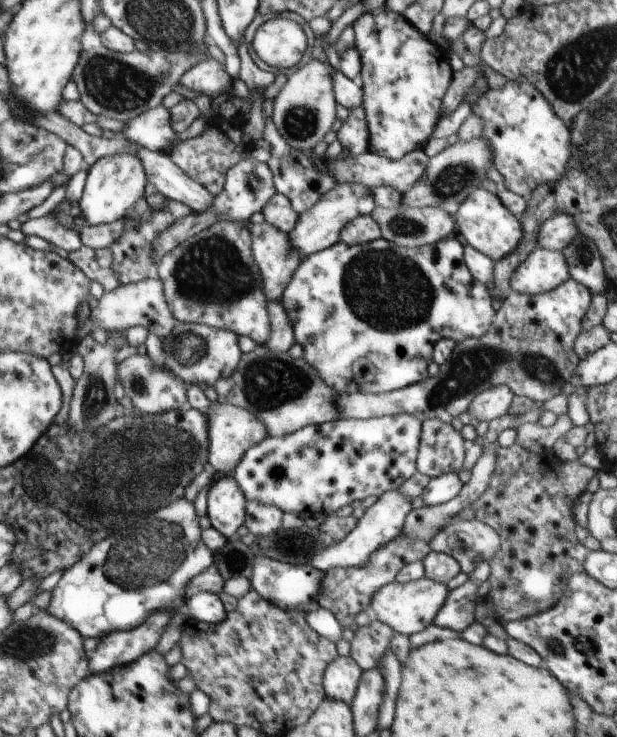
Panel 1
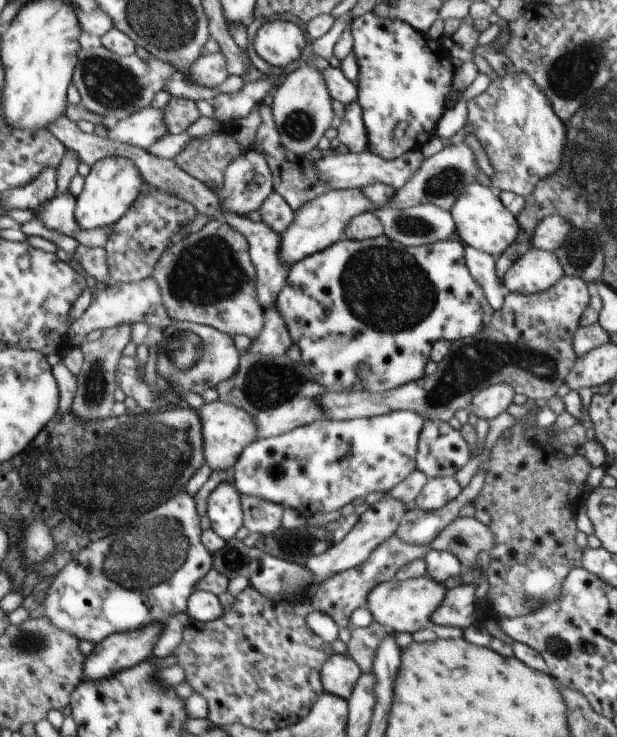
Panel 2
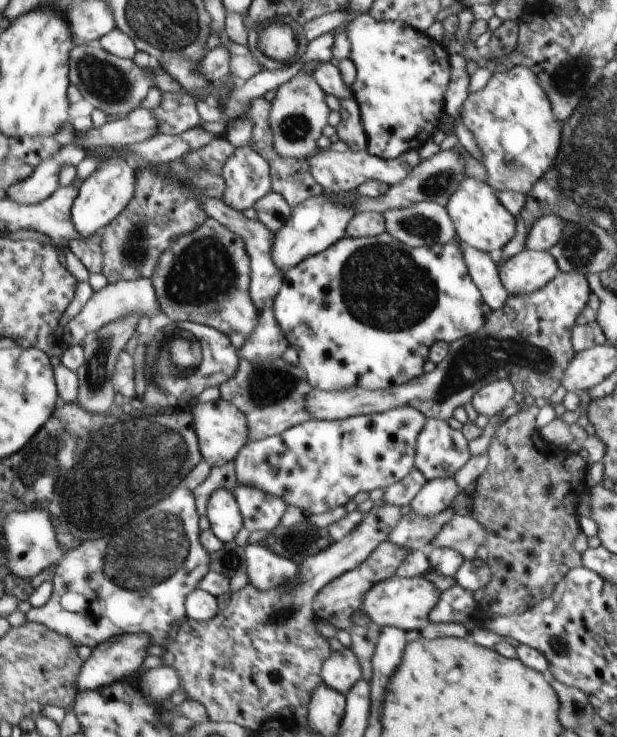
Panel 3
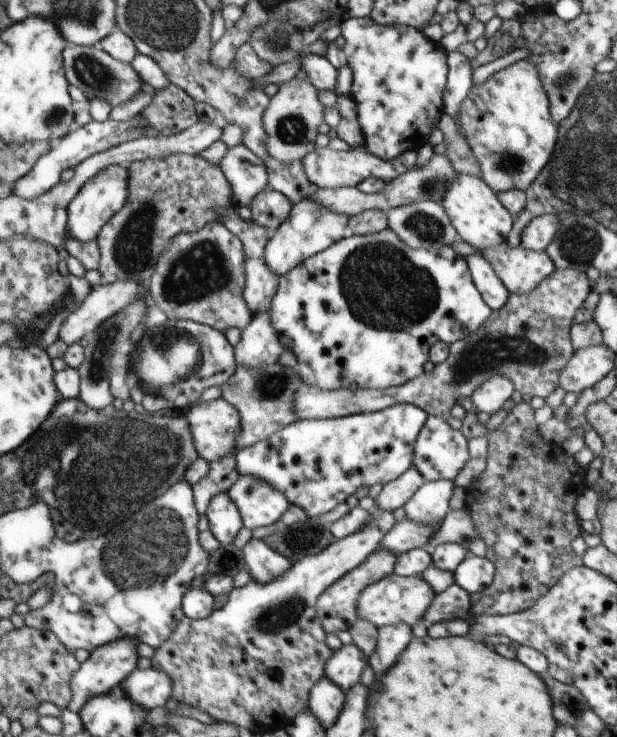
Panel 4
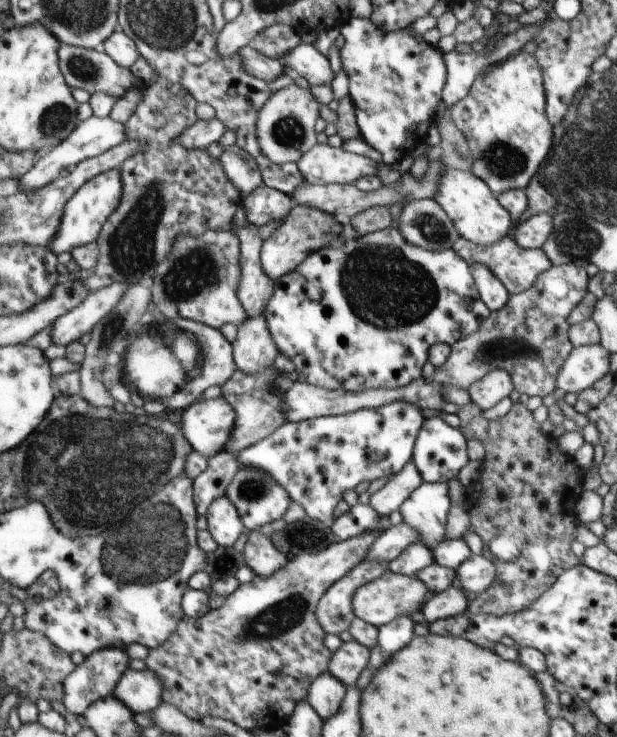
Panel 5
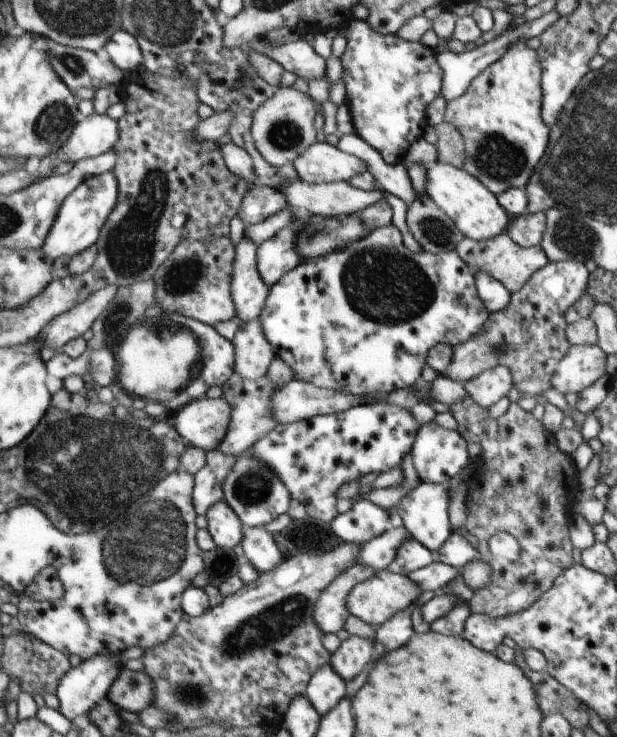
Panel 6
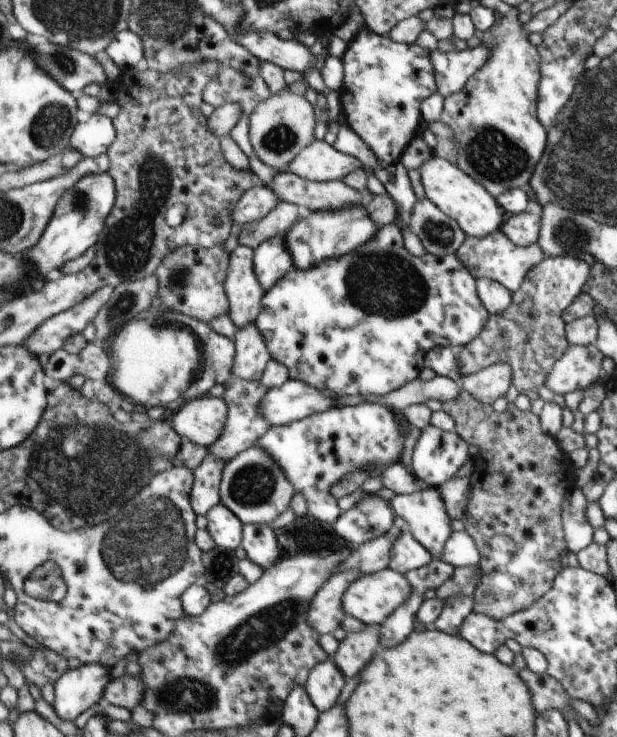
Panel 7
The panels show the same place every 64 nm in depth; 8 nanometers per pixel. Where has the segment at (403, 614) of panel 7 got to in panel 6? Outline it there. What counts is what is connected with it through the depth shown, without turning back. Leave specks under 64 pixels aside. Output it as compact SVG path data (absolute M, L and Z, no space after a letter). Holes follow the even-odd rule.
M436 559L433 564L416 570L407 576L414 583L417 583L421 587L422 593L427 596L441 593L444 586L458 577L459 573L461 573L460 569L443 564ZM413 603L408 609L398 612L393 618L376 628L374 642L382 644L386 649L385 653L405 646L415 634L412 615L416 605L418 603Z

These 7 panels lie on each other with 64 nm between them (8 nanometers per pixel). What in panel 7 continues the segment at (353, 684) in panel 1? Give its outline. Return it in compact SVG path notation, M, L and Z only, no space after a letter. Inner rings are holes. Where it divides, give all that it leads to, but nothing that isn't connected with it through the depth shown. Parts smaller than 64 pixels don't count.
M365 625L358 632L350 632L339 642L336 653L330 659L338 666L343 676L352 678L370 663L374 651L380 646L377 626Z

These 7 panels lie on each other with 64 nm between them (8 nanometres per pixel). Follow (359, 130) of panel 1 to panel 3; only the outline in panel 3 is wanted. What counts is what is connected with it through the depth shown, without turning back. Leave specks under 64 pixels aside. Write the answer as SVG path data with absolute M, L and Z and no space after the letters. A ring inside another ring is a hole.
M353 98L340 99L342 120L336 127L338 138L354 151L367 150L366 136L360 118L358 104Z

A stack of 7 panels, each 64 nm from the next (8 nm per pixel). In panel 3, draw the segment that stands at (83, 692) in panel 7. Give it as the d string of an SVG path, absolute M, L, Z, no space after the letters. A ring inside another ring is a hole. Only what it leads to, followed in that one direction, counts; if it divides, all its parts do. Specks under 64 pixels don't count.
M122 634L98 644L92 650L90 658L82 664L82 669L76 678L77 689L79 691L96 690L102 686L110 686L114 682L122 682L124 678L134 677L147 657L148 646L150 645L148 634Z

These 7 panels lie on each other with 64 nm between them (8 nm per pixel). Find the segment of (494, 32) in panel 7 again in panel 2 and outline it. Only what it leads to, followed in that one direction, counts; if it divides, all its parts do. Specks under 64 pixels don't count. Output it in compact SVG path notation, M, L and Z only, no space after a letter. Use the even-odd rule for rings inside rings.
M514 73L499 77L491 82L483 93L467 102L467 109L469 110L467 120L474 125L474 135L484 147L494 168L494 177L491 181L496 191L511 191L527 199L538 182L558 172L565 154L566 127L530 75Z

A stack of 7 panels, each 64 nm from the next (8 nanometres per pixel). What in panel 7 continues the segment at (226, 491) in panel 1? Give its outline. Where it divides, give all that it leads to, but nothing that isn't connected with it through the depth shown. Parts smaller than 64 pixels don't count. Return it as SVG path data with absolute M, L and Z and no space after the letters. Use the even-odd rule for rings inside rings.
M222 503L216 504L206 514L206 519L206 530L215 545L235 552L242 543L243 523Z

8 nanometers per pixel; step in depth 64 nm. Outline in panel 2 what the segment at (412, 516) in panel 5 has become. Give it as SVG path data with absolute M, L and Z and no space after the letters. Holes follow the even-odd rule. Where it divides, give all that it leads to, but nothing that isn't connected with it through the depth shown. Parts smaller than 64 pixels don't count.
M454 475L431 478L427 480L415 501L418 507L427 511L441 509L444 504L454 500L460 491L460 484Z

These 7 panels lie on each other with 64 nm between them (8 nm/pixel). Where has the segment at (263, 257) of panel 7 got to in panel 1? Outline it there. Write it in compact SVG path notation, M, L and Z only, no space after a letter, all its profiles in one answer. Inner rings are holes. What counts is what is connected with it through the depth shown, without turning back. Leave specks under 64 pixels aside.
M336 184L329 192L326 192L315 206L310 210L304 210L298 214L298 222L292 232L288 232L292 248L304 258L331 248L340 241L340 234L354 218L369 216L377 208L372 198L370 189L358 184Z

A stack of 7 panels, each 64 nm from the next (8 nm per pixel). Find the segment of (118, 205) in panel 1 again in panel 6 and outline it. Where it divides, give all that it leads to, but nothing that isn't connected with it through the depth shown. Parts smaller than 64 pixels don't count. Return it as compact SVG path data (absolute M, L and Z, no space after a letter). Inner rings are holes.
M112 171L89 177L77 187L59 207L58 217L42 246L43 254L53 262L61 256L74 257L78 252L95 245L100 230L114 211L119 196L118 180Z

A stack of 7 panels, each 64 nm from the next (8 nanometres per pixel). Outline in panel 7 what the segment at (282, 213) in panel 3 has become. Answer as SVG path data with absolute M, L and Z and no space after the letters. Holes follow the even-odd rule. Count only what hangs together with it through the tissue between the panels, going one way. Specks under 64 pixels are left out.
M257 182L238 200L232 212L233 223L242 226L254 220L260 220L270 210L274 210L278 202L278 196L270 188Z

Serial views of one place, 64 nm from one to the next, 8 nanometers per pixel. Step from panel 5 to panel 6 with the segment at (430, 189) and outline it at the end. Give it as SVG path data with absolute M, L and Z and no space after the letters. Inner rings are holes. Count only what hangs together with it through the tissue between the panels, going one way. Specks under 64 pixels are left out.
M286 179L280 190L292 208L304 208L304 210L310 211L313 217L350 217L385 199L381 188L373 189L372 191L362 191L351 186L348 181L306 183L302 180L290 181Z

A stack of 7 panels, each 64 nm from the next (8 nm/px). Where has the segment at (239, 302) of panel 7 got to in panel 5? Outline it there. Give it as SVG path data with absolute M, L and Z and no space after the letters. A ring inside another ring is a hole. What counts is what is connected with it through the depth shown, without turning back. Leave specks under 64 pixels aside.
M254 224L231 226L231 231L240 242L240 282L236 298L240 300L246 316L254 318L263 315L268 300L274 292L274 284L266 278L260 264L260 252L263 240L258 236L258 227Z

